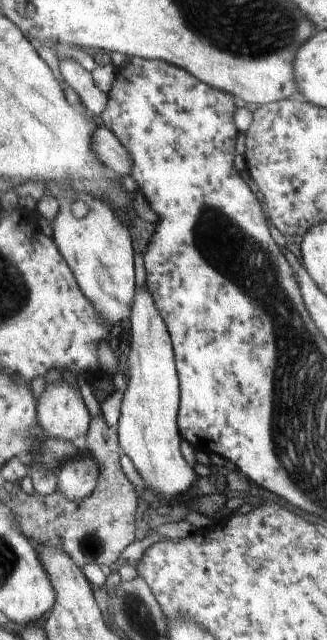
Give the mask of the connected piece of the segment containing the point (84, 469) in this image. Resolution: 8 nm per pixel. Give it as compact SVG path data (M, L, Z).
M83 446L81 454L72 456L58 469L58 490L67 498L84 500L97 488L100 473L96 456Z

